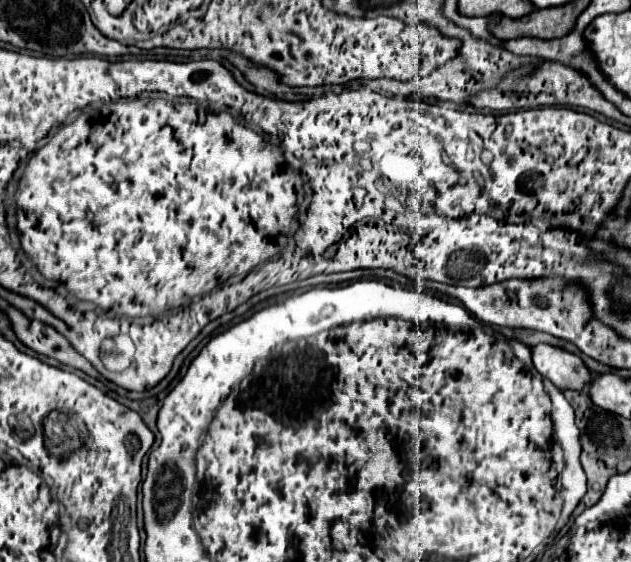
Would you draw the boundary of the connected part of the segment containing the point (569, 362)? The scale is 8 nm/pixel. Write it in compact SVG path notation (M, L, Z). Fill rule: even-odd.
M538 344L532 348L532 360L536 370L550 382L554 382L560 390L586 390L590 384L588 368L584 366L584 362L564 348Z

